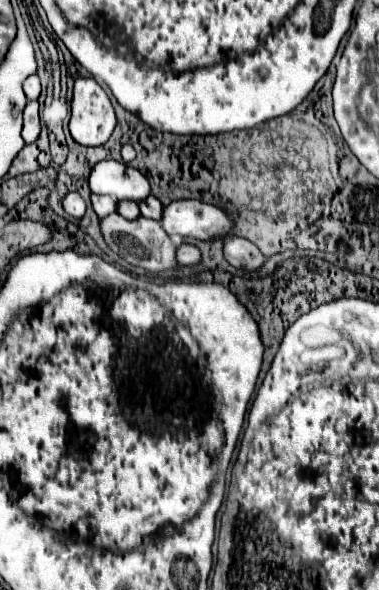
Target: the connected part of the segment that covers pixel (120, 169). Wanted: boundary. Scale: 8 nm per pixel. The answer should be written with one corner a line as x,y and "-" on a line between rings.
103,160
93,166
89,174
89,188
93,194
107,194
115,200
139,202
149,196
147,178
133,166
115,160

